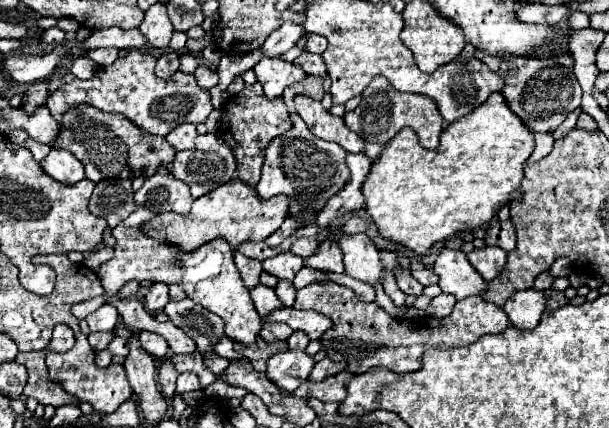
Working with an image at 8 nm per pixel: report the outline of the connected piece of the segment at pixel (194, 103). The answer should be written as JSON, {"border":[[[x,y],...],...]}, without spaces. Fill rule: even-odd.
{"border":[[[130,51],[126,57],[118,57],[112,65],[100,67],[92,79],[74,79],[72,83],[62,85],[48,97],[46,105],[58,121],[70,105],[90,103],[100,111],[126,115],[134,125],[152,135],[168,135],[174,127],[182,123],[204,123],[214,109],[210,101],[210,91],[202,89],[196,83],[194,75],[182,71],[176,71],[168,79],[160,79],[154,75],[154,65],[156,57],[148,51]]]}

